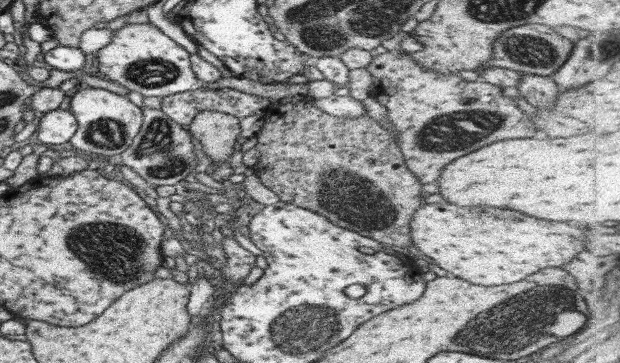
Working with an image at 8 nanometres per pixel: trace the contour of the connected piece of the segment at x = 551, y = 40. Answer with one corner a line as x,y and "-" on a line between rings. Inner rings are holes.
523,24
503,30
491,44
492,56
478,68
499,67
516,73
547,76
555,72
571,52
573,42
555,33
551,27
542,24

